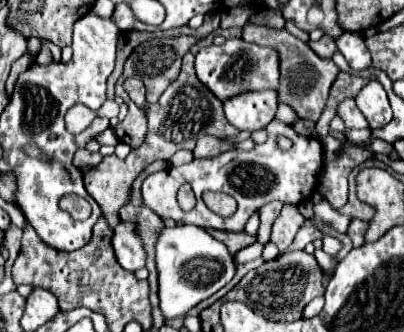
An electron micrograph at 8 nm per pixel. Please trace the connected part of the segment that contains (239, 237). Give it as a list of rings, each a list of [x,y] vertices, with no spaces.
[[[208,228],[206,230],[212,238],[218,238],[222,244],[226,244],[226,248],[228,248],[228,252],[234,256],[240,248],[244,248],[244,246],[250,246],[252,242],[254,242],[254,238],[256,236],[248,236],[246,232],[224,232],[224,230],[212,230],[212,228]]]

